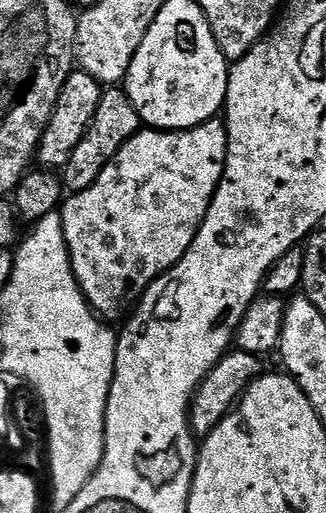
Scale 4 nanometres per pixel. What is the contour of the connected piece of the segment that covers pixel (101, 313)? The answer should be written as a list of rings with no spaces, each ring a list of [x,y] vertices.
[[[221,119],[176,131],[145,127],[119,150],[107,167],[103,167],[103,175],[99,175],[87,191],[64,198],[59,212],[73,274],[98,317],[109,323],[120,322],[149,290],[151,283],[183,259],[221,182],[228,146],[229,136]]]

